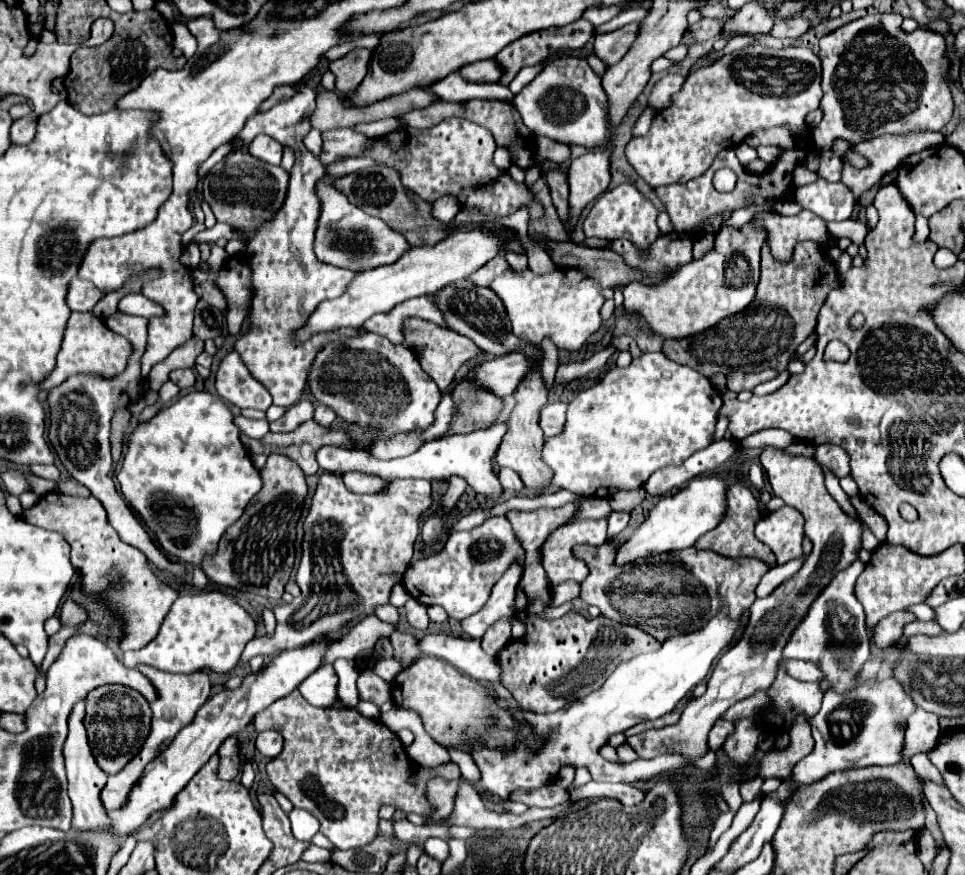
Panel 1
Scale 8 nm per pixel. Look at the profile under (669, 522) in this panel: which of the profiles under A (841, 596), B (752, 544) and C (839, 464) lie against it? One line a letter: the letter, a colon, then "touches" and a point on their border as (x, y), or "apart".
A: apart
B: touches (721, 518)
C: apart

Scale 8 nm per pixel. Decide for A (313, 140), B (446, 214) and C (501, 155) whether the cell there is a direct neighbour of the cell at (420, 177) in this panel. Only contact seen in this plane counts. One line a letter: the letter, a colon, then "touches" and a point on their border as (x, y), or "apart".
A: touches (321, 144)
B: touches (449, 194)
C: touches (495, 164)

